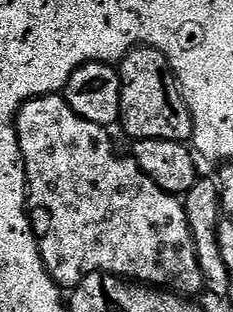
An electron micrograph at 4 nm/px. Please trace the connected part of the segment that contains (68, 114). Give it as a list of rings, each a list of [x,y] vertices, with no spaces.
[[[60,95],[34,97],[20,108],[20,114],[16,117],[16,134],[22,151],[24,170],[28,176],[28,218],[33,223],[40,223],[43,217],[48,217],[48,230],[42,233],[39,238],[40,254],[44,260],[44,268],[54,278],[57,285],[68,291],[74,290],[91,273],[109,273],[115,277],[143,283],[146,286],[163,287],[165,290],[175,291],[180,295],[189,295],[188,293],[196,293],[199,289],[203,290],[205,288],[204,276],[198,267],[194,239],[190,235],[190,227],[186,223],[183,200],[175,193],[162,191],[162,187],[158,187],[158,183],[154,183],[154,179],[150,179],[140,169],[140,164],[136,162],[135,157],[131,155],[115,157],[108,150],[108,133],[109,130],[105,126],[90,123],[79,117],[69,107],[67,100]]]

